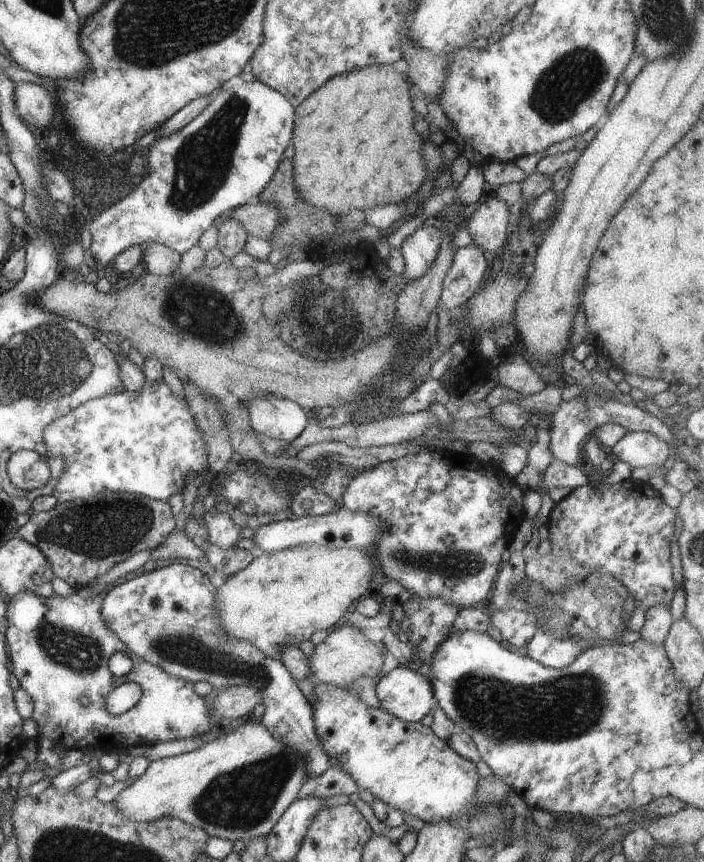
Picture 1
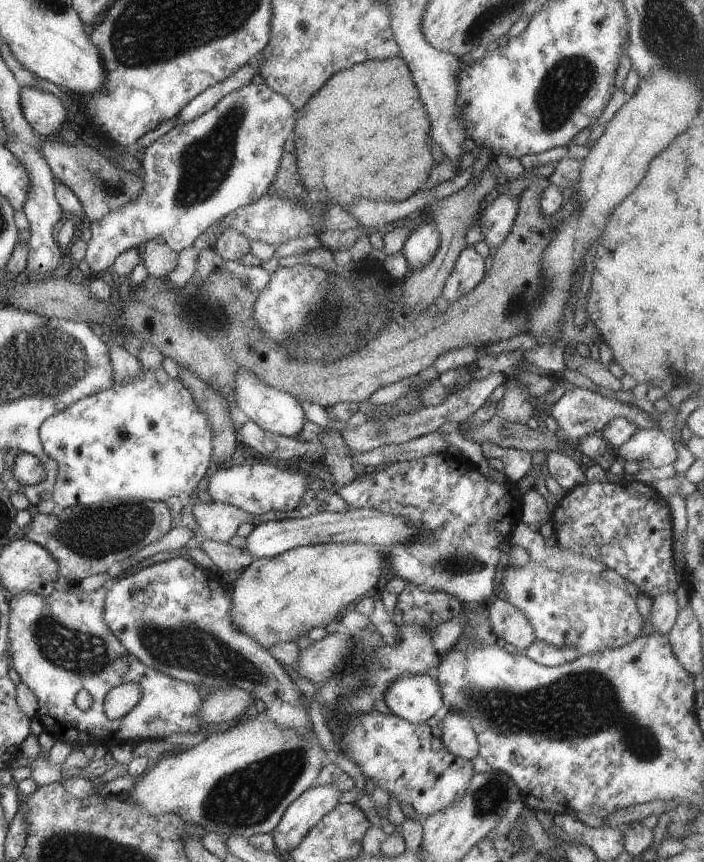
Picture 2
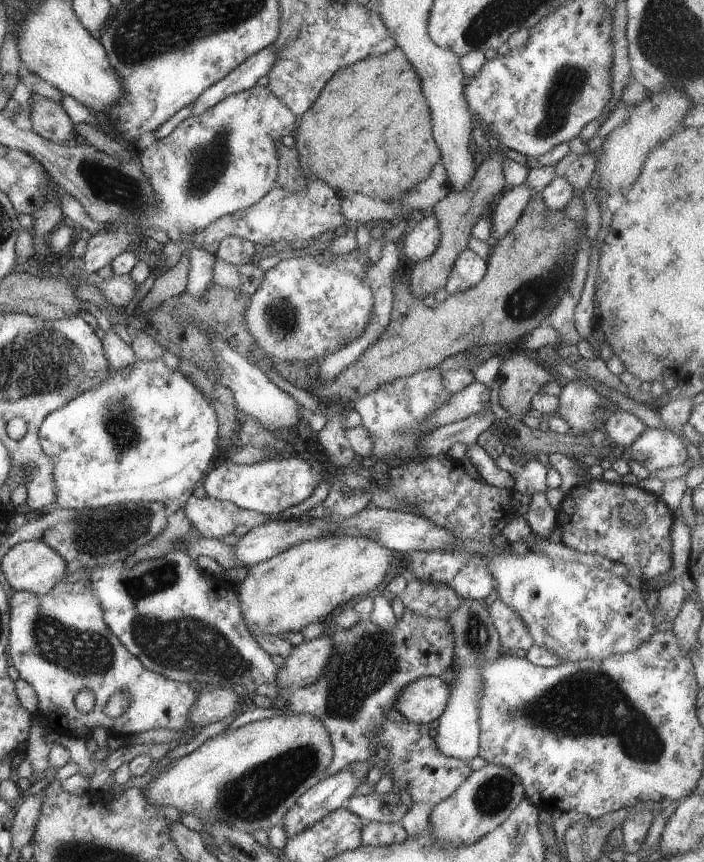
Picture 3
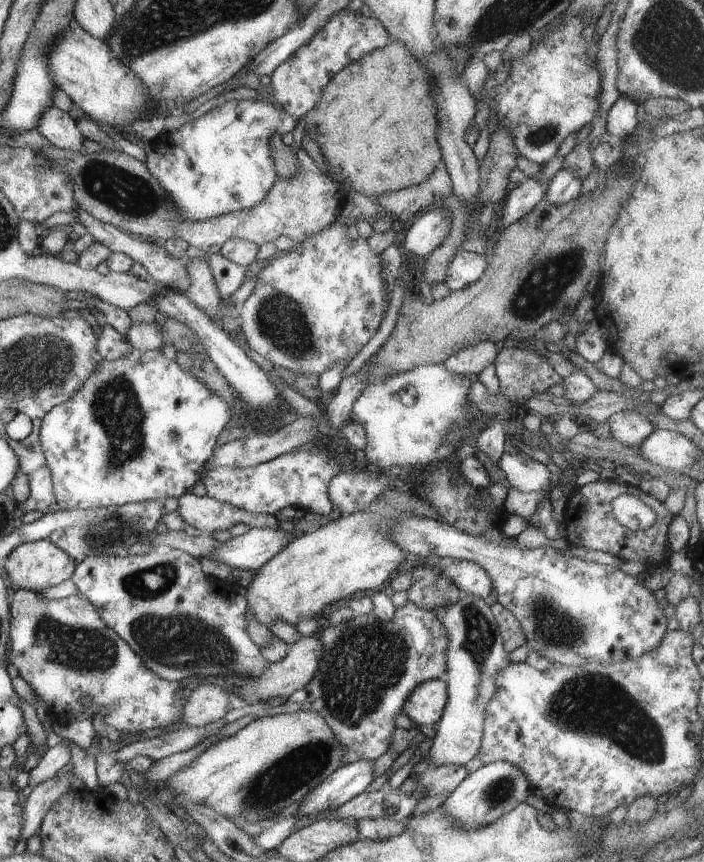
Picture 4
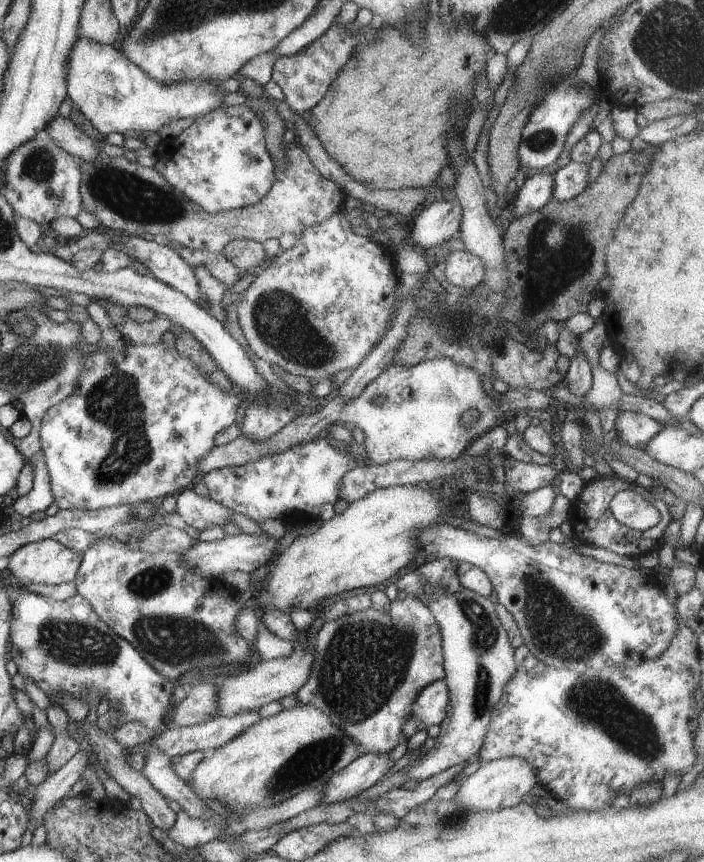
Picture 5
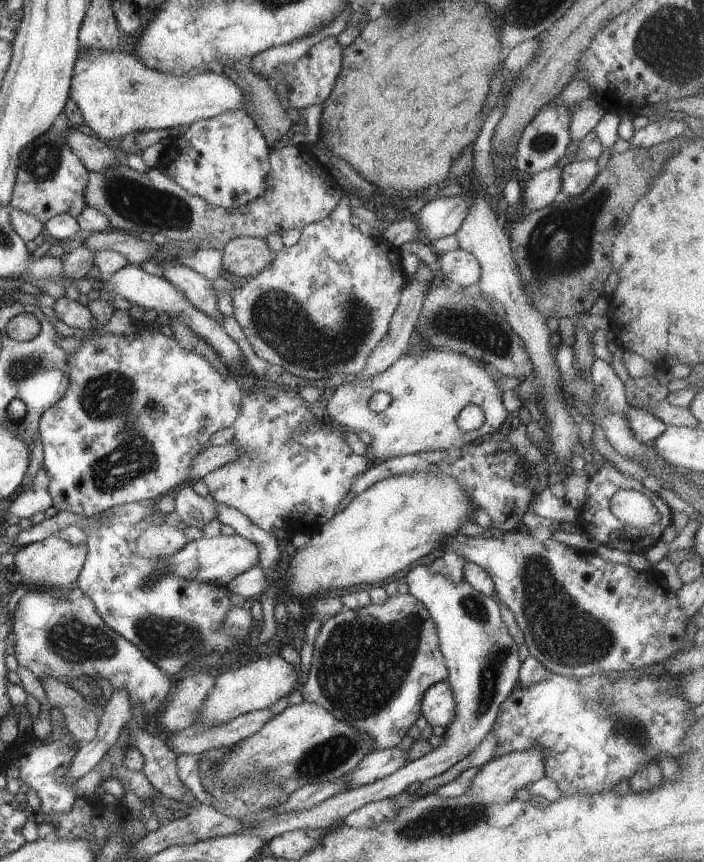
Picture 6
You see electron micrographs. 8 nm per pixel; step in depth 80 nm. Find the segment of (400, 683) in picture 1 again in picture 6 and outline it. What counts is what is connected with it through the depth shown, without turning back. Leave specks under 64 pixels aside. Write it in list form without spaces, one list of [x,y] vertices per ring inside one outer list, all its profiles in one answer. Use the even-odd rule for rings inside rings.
[[[447,681],[438,682],[424,692],[420,715],[426,718],[432,727],[448,728],[452,724],[456,716],[456,700]]]

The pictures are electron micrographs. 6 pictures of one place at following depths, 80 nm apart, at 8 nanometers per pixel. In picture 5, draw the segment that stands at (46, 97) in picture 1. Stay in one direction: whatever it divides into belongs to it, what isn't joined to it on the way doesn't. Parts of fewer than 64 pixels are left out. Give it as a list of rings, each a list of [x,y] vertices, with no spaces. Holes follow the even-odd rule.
[[[58,115],[44,130],[44,135],[52,138],[62,151],[80,158],[84,162],[94,162],[103,153],[99,151],[98,141],[77,127],[70,118]]]

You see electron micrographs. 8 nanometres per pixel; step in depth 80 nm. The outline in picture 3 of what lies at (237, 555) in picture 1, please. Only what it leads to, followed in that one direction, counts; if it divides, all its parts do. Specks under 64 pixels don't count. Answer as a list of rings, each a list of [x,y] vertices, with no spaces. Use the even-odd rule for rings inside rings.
[[[204,536],[196,540],[188,537],[183,543],[192,559],[197,560],[199,556],[208,556],[226,570],[240,566],[240,562],[234,558],[232,547],[220,540]]]

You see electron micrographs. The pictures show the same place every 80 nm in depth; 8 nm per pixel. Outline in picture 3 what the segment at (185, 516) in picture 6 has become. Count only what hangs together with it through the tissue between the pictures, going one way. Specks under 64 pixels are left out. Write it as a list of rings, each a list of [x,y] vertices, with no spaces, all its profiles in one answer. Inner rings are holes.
[[[190,496],[183,507],[192,527],[200,531],[202,536],[220,541],[224,536],[234,533],[235,528],[240,525],[254,529],[271,521],[267,515],[240,509],[234,504],[211,497]]]

